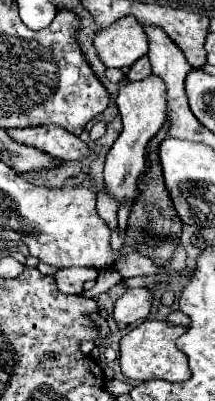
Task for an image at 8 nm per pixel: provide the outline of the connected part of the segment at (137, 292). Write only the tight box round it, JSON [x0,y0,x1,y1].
[113,289,151,327]

